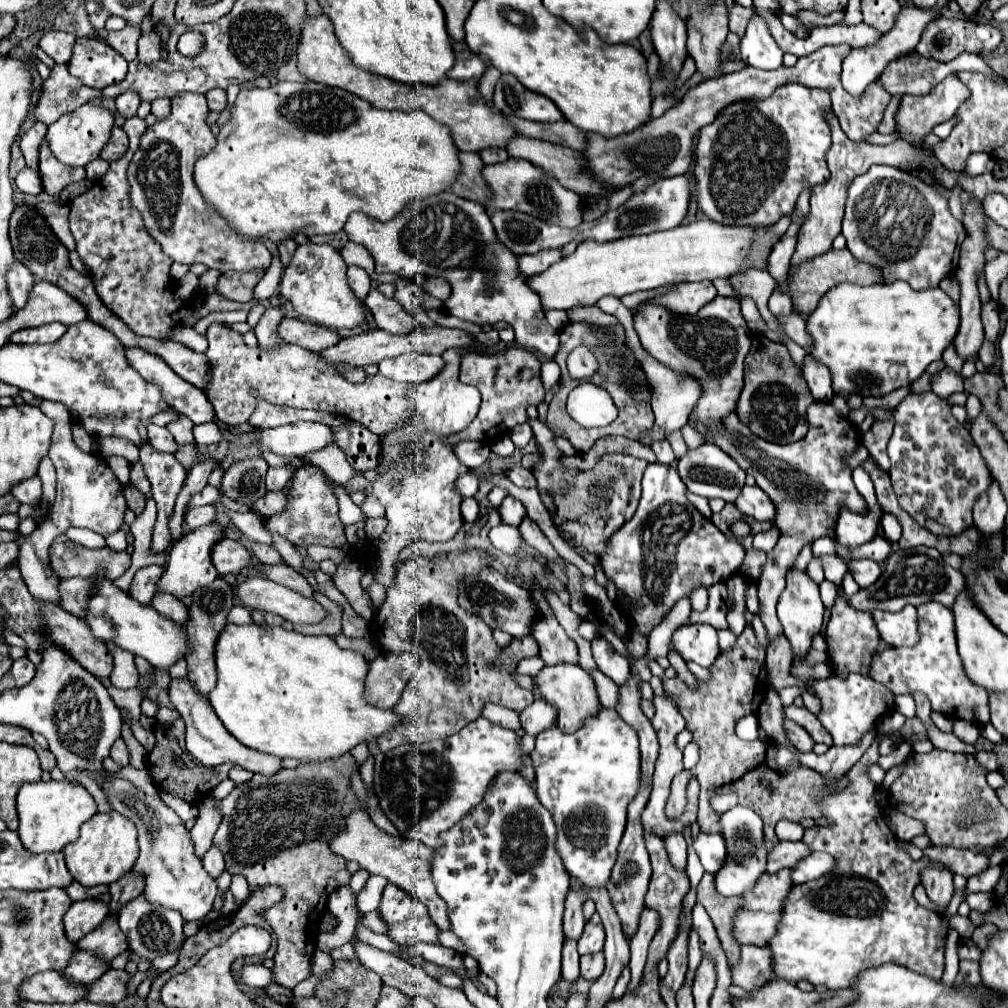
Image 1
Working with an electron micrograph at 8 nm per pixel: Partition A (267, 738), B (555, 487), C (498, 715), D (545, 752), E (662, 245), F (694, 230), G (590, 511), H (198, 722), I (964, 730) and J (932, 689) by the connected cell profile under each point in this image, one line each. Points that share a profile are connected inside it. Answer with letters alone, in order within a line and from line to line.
A
B G
C
D
E F
H
I
J

